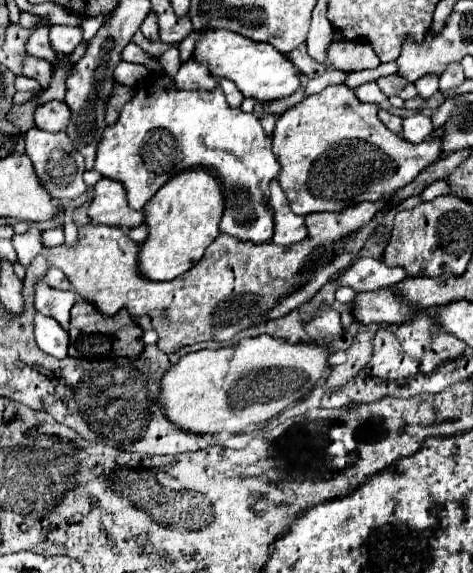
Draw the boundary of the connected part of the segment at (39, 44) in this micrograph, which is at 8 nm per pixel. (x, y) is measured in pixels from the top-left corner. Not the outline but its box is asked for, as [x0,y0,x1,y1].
[26,26,56,64]

